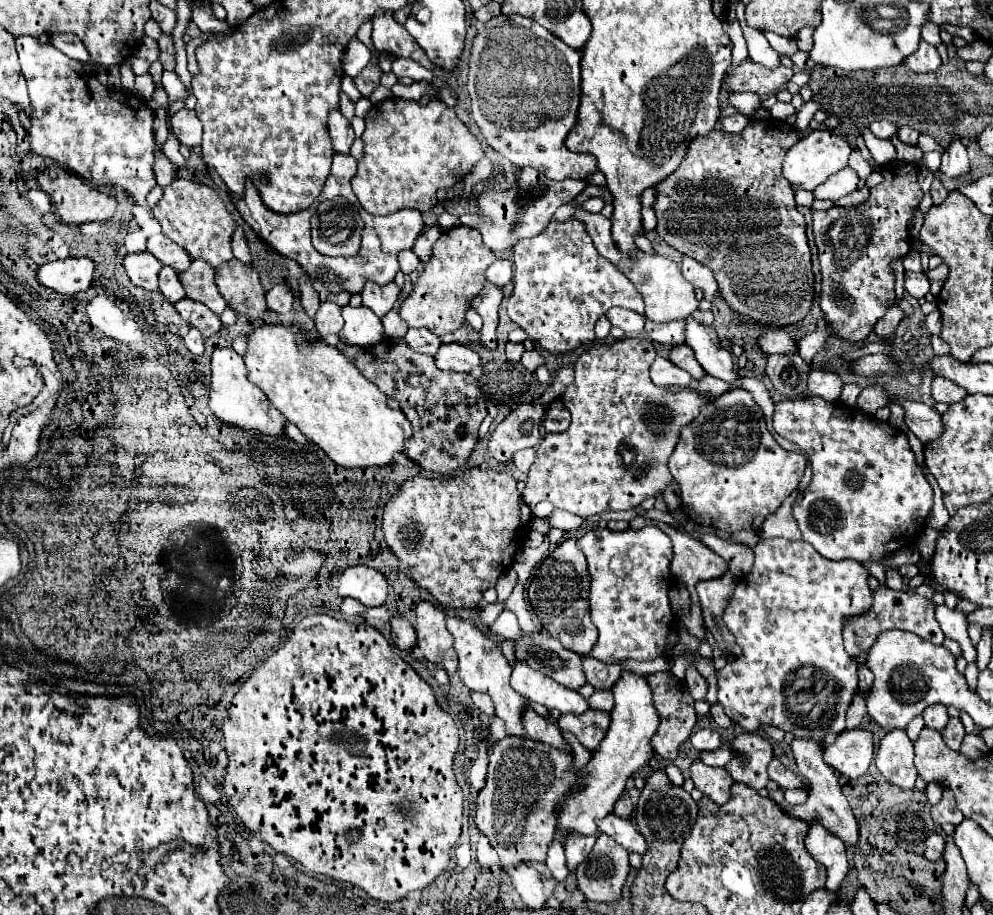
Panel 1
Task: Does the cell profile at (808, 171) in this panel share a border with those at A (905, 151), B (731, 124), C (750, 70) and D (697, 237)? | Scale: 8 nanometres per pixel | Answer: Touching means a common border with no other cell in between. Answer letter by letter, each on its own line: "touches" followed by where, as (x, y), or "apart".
A: apart
B: apart
C: apart
D: touches (784, 160)

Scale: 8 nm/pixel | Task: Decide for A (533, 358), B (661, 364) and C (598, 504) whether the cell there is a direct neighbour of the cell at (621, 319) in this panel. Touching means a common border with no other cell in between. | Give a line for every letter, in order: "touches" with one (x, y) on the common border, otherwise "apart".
A: apart
B: apart
C: touches (633, 336)

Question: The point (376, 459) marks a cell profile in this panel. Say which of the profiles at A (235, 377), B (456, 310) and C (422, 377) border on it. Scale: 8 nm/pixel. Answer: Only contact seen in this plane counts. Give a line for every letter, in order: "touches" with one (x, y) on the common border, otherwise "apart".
A: touches (262, 390)
B: apart
C: touches (389, 398)

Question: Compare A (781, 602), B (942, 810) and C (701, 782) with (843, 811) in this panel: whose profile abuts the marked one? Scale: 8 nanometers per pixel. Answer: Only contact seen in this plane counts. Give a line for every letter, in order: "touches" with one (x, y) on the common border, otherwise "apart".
A: touches (811, 738)
B: apart
C: apart

